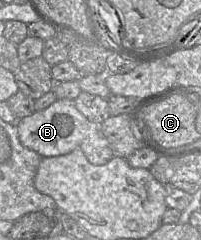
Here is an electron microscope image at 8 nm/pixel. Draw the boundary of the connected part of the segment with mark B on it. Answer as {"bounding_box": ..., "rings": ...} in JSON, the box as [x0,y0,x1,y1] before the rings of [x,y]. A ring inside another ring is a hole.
{"bounding_box":[16,99,113,165],"rings":[[[57,99],[46,109],[16,122],[20,142],[42,158],[66,155],[80,148],[91,164],[104,165],[113,158],[113,152],[99,125],[87,119],[70,99]]]}

